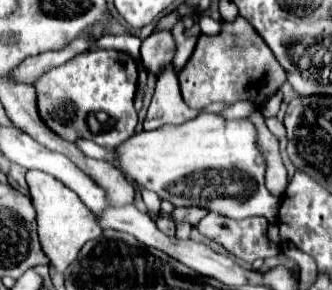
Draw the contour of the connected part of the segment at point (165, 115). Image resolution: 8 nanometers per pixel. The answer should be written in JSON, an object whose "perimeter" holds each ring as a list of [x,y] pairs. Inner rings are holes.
{"perimeter":[[[166,63],[158,73],[154,97],[148,107],[148,115],[144,119],[144,129],[146,131],[158,129],[162,123],[184,123],[188,119],[194,119],[200,113],[218,113],[230,106],[227,103],[213,103],[201,111],[190,109],[180,95],[178,75],[174,71],[174,65]]]}

